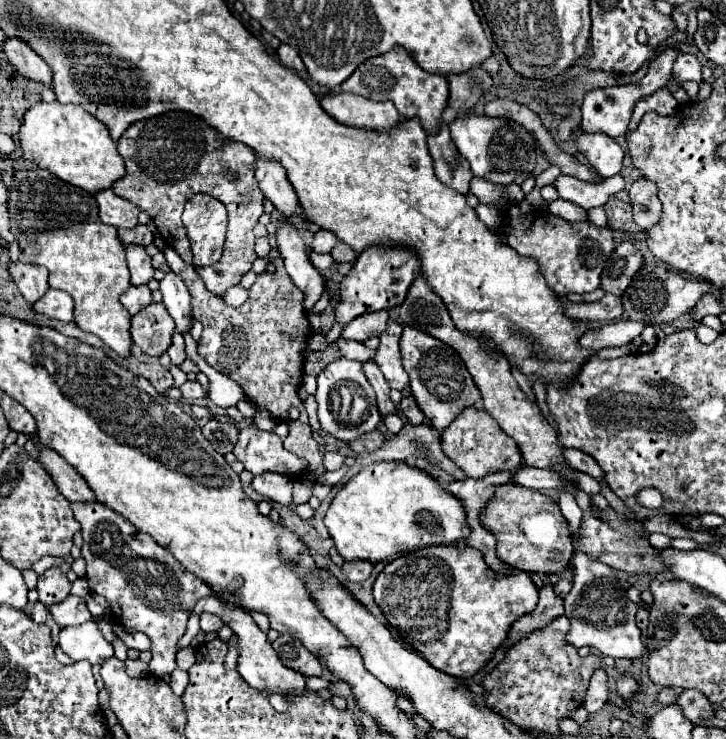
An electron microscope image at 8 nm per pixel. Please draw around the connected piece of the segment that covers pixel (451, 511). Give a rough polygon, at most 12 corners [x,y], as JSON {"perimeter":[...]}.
{"perimeter":[[373,463],[325,525],[345,561],[469,537],[425,471]]}

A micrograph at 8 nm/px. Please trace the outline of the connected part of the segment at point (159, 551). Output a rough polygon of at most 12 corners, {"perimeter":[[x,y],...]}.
{"perimeter":[[71,503],[89,589],[167,677],[213,595],[103,503]]}

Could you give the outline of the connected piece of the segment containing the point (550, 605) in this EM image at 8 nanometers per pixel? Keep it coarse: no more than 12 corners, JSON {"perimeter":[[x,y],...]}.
{"perimeter":[[541,587],[537,607],[515,621],[505,649],[563,615],[563,599]]}

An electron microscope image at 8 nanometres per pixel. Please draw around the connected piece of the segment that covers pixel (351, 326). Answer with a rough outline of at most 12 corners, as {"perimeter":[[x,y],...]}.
{"perimeter":[[387,311],[361,315],[345,325],[341,337],[363,343],[381,335]]}

